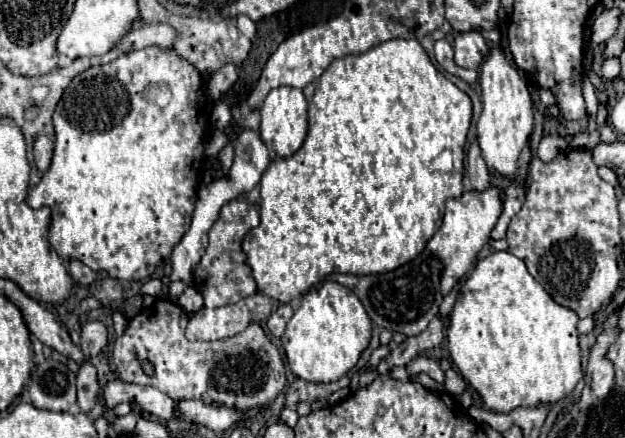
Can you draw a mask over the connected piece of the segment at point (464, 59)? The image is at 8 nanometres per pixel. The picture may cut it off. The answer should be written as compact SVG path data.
M467 32L455 36L455 62L463 68L477 70L483 64L483 58L489 54L489 44L479 32Z

